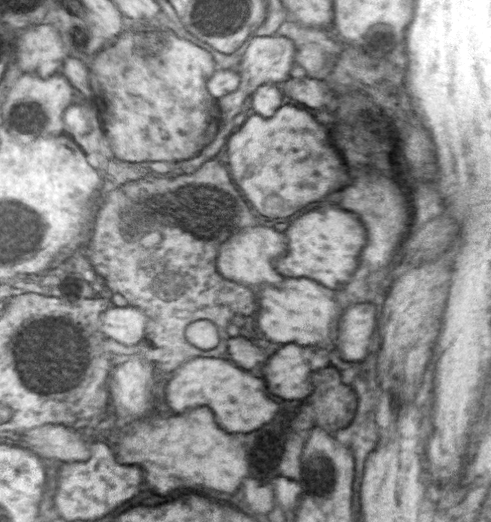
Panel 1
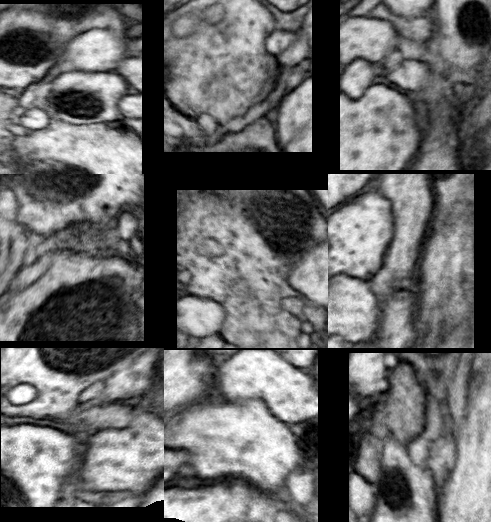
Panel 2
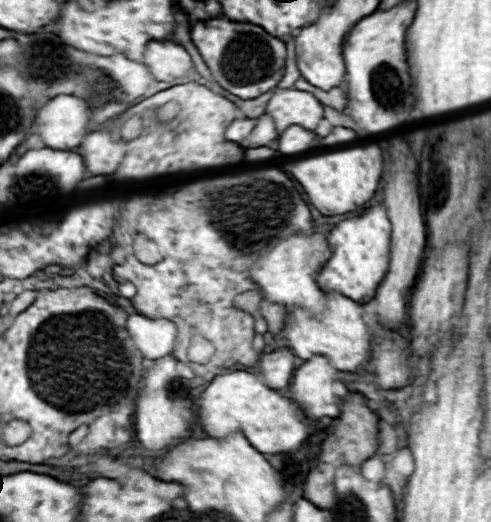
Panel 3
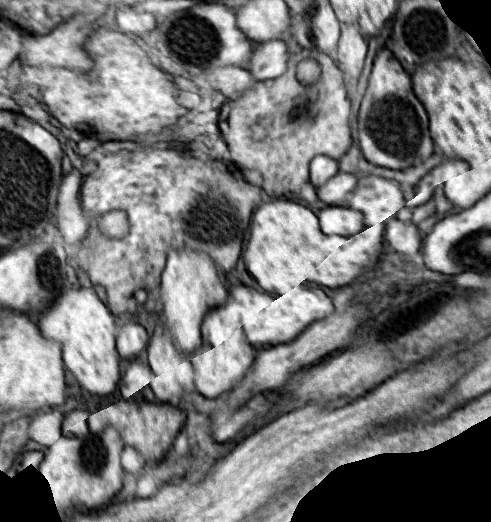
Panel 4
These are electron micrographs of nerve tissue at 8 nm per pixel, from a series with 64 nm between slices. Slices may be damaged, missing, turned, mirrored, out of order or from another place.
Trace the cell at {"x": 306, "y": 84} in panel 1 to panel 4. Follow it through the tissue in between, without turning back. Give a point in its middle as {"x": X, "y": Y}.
{"x": 405, "y": 241}

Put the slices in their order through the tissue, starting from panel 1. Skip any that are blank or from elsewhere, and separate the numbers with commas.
1, 2, 3, 4

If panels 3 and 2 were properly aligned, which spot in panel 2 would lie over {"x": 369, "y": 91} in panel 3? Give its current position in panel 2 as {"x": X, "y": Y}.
{"x": 457, "y": 26}

